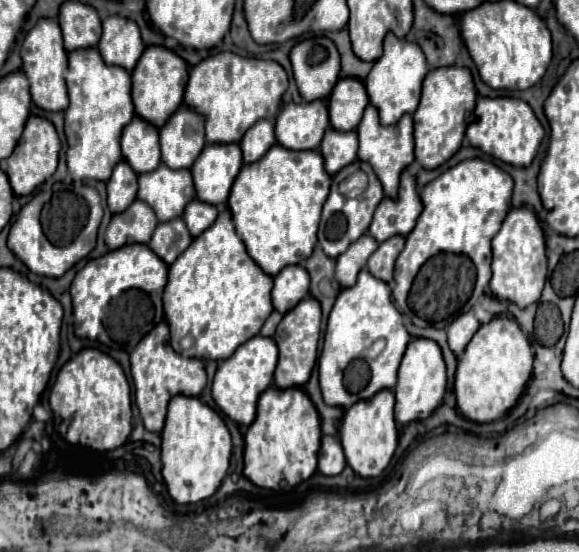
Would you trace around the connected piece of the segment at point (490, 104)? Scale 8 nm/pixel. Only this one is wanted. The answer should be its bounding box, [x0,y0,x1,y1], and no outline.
[466,96,542,166]

